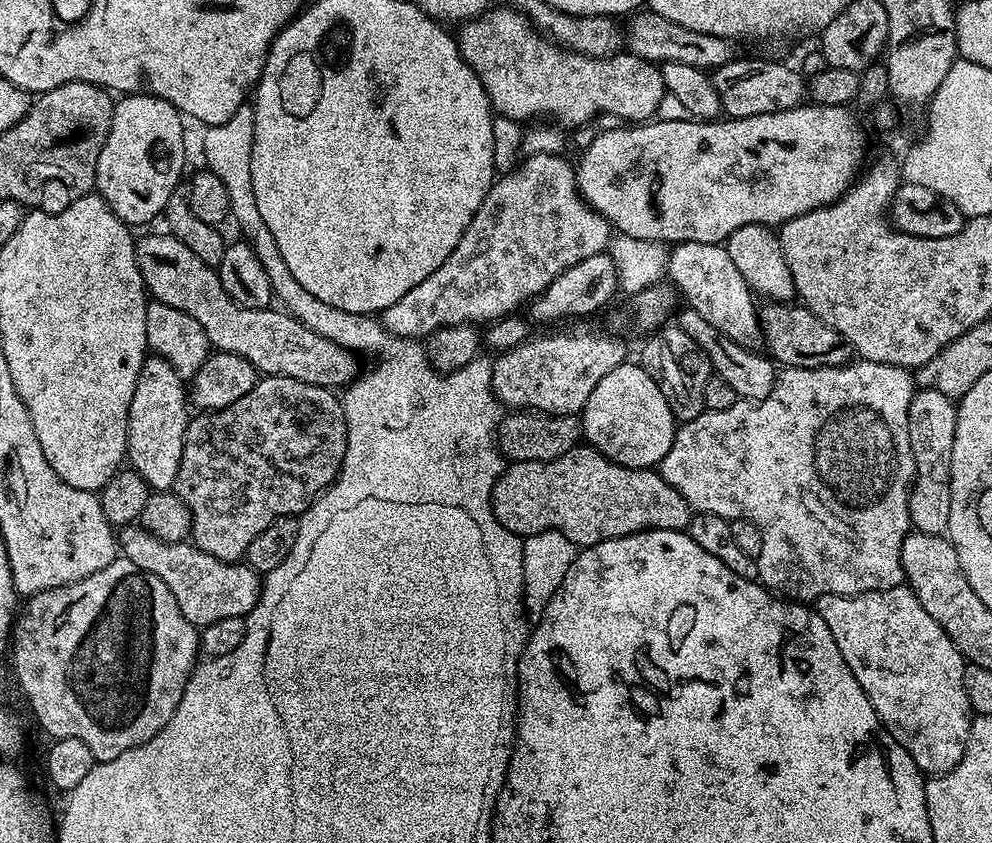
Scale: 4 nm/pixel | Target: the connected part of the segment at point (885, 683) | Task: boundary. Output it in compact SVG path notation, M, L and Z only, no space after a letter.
M883 588L857 596L826 594L816 599L814 607L830 626L850 674L866 690L884 729L929 777L954 770L964 757L974 719L962 686L966 661L946 630L926 614L912 589Z

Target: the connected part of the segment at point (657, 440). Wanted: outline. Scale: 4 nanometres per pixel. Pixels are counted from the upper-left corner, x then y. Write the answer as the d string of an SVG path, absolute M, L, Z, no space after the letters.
M625 362L614 366L579 413L582 436L606 458L627 468L655 469L666 458L666 450L676 437L678 421L670 410L658 382L639 363Z

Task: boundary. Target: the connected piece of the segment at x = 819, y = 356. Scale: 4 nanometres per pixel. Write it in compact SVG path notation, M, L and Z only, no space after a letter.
M768 302L759 309L762 344L767 355L784 368L836 368L849 363L848 343L822 318L796 302Z

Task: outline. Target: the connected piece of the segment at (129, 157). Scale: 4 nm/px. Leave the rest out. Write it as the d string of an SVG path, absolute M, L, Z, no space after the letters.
M124 94L113 103L112 121L110 122L110 134L106 138L106 146L102 146L102 154L98 154L98 170L96 171L95 191L110 206L110 210L120 220L129 226L136 224L148 224L152 219L159 217L163 213L166 202L170 202L170 194L174 194L181 187L180 175L184 172L184 124L182 114L170 102L166 102L157 96L147 94Z

